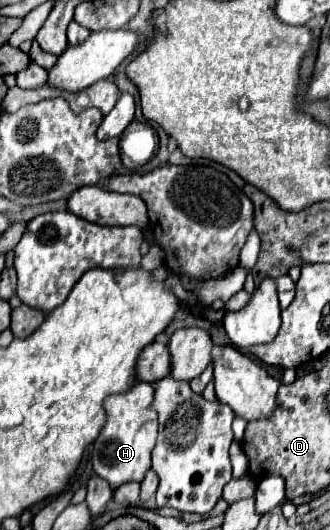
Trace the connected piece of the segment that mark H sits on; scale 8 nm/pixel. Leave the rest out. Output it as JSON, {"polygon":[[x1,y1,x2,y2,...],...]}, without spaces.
{"polygon":[[135,383,131,391,109,395,105,399,107,423,93,443,91,465,97,477,105,479,111,489,141,481,145,473,151,469,151,451,157,439,157,411,153,409,153,385,151,383]]}

